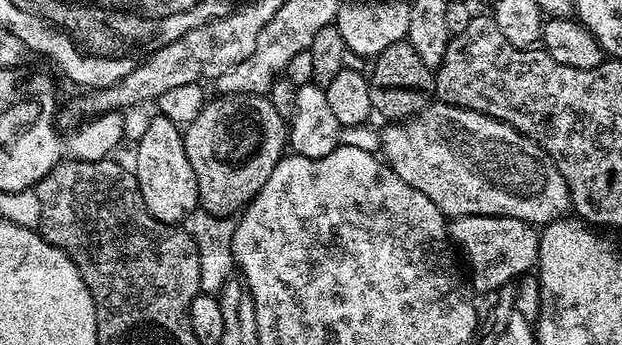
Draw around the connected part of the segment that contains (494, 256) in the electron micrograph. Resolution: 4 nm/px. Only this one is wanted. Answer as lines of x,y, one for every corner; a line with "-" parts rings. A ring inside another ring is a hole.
460,216
449,224
449,236
463,251
462,259
467,259
469,280
476,293
482,294
502,284
518,281
519,277
530,273
539,258
539,232
532,225
508,216

